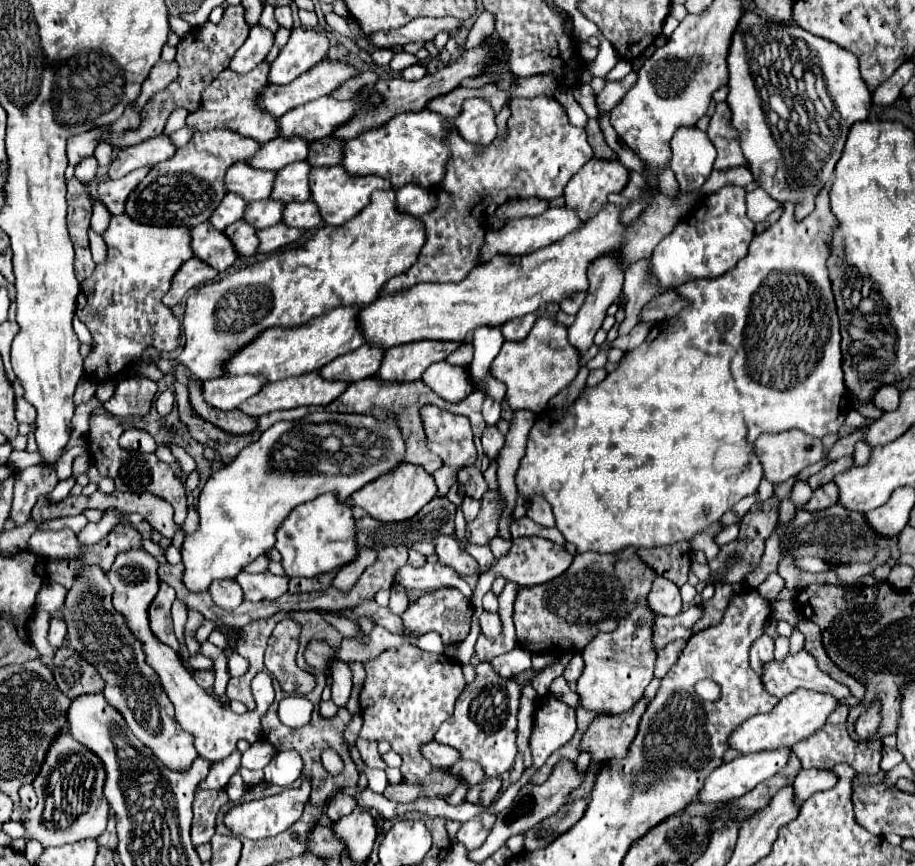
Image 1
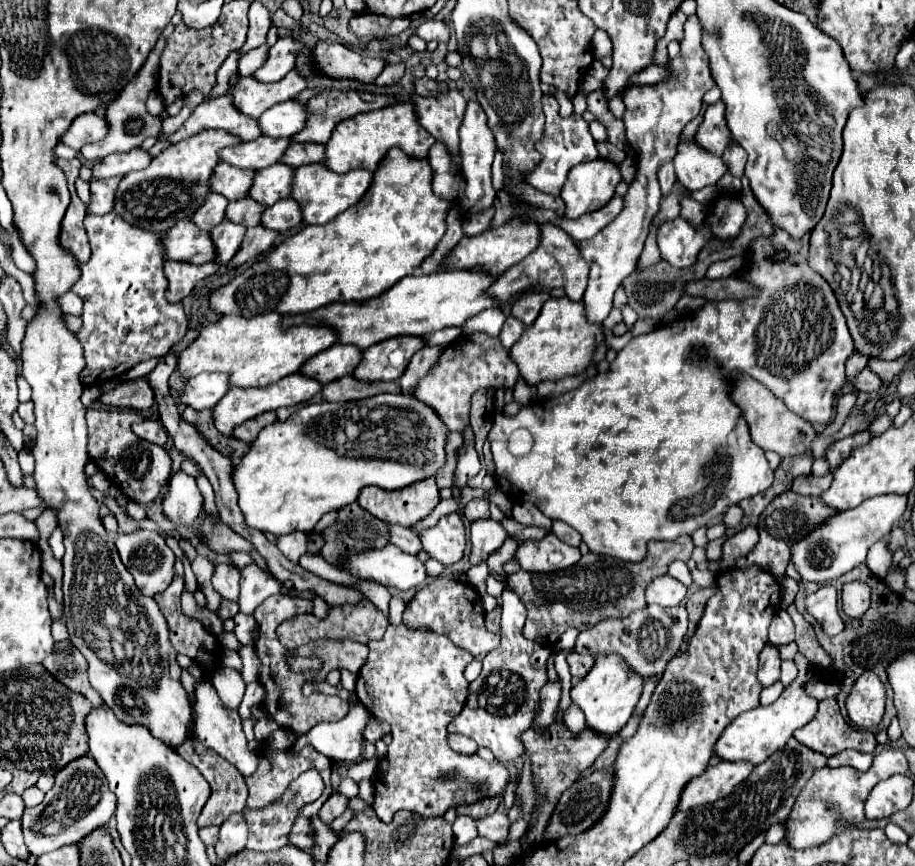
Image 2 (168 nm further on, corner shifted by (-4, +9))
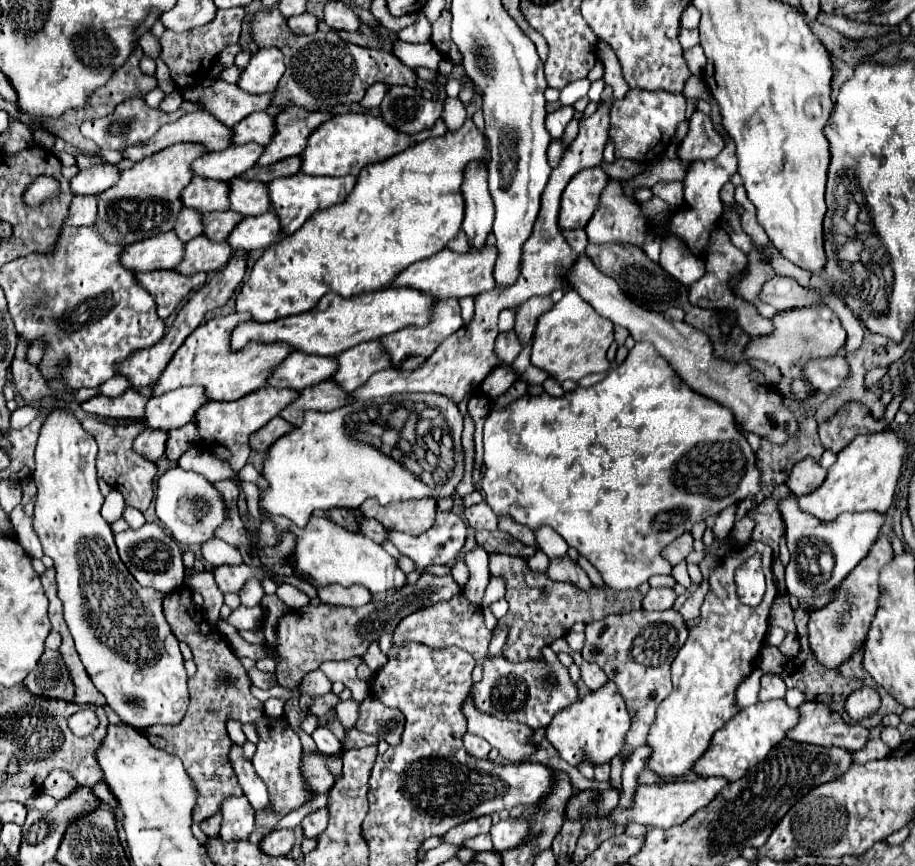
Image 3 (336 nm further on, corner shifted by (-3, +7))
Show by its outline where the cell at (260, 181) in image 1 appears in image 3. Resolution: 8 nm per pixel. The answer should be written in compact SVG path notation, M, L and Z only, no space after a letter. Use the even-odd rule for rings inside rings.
M192 177L188 187L182 191L184 207L196 209L200 213L226 211L228 209L228 183Z

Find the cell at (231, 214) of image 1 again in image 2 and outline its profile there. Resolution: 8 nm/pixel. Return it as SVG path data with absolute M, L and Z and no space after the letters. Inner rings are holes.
M209 193L205 205L201 205L201 209L197 209L197 213L193 213L191 219L203 231L209 231L225 219L227 205L229 205L229 201L225 201L225 197L221 197L219 193Z

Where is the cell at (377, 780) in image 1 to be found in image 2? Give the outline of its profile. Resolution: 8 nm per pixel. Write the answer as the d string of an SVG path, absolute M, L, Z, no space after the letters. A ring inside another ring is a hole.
M355 703L349 713L337 723L319 723L305 737L298 738L292 751L297 755L305 745L313 745L329 759L363 761L363 729L369 721L369 713L361 703Z

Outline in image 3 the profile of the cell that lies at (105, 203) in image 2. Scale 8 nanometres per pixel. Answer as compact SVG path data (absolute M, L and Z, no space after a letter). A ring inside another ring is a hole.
M74 197L64 227L90 227L96 221L96 197Z

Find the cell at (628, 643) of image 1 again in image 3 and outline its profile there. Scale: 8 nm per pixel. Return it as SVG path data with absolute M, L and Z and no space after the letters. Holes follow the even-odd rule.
M608 681L598 691L588 693L586 697L578 699L572 707L560 711L546 727L546 739L550 739L558 755L570 765L580 765L586 761L592 767L598 767L610 763L612 757L620 753L628 727L630 727L630 719L628 719L626 703L620 697L616 685Z

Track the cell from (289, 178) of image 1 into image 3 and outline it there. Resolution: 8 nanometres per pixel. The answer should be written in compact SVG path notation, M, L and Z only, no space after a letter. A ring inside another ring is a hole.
M240 177L230 181L230 211L240 213L242 217L262 215L272 209L268 199L268 187L260 181L244 181Z

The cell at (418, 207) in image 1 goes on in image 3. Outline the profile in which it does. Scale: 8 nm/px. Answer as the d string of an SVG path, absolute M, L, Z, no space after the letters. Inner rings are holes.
M458 97L444 99L444 121L450 131L456 131L466 119L466 109Z

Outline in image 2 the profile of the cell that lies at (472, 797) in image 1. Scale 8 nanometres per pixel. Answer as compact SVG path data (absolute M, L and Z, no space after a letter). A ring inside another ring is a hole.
M487 797L485 801L477 801L473 805L459 805L457 807L457 815L471 815L473 819L479 819L483 815L489 815L497 809L499 799L497 797Z

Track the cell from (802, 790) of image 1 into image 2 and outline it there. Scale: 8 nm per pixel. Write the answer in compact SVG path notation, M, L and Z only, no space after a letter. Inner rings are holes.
M785 822L773 824L766 830L765 843L778 844L785 837Z

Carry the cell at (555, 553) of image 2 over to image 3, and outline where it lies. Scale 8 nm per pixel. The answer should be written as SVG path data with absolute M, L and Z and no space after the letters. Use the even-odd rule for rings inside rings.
M564 557L564 559L552 559L546 575L548 575L552 581L572 583L574 587L580 587L580 589L590 589L590 587L592 587L588 575L580 569L580 565L572 563L570 557Z

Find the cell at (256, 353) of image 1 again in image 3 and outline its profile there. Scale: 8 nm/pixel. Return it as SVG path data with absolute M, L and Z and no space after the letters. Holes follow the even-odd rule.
M232 313L226 317L214 317L204 321L198 329L194 329L180 349L172 355L168 367L162 371L160 379L152 385L152 395L164 395L172 389L184 385L200 385L204 387L208 401L236 401L260 387L266 385L270 371L286 359L294 349L284 343L248 343L242 351L234 353L230 349L230 333L240 321L250 321L248 313Z

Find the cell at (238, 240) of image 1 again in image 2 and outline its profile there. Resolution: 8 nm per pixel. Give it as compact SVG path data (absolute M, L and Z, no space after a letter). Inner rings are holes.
M225 219L221 225L211 229L211 239L217 247L217 261L219 263L229 263L241 245L241 239L245 235L245 225L233 225L233 221Z

